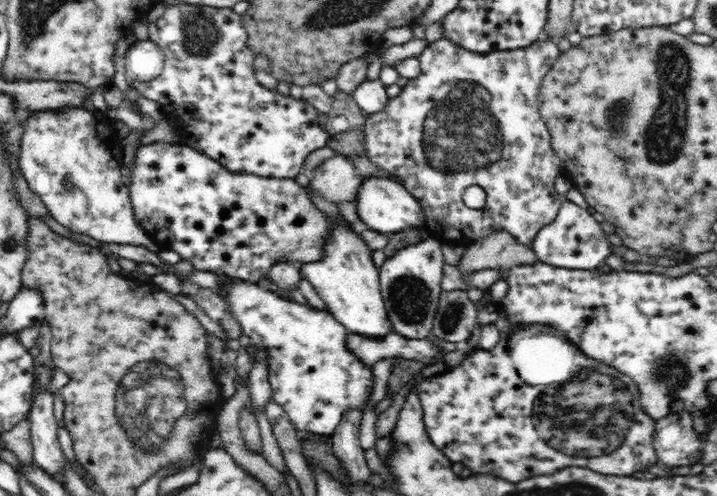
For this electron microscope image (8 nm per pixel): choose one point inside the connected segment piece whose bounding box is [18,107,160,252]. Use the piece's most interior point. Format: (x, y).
(83, 187)

